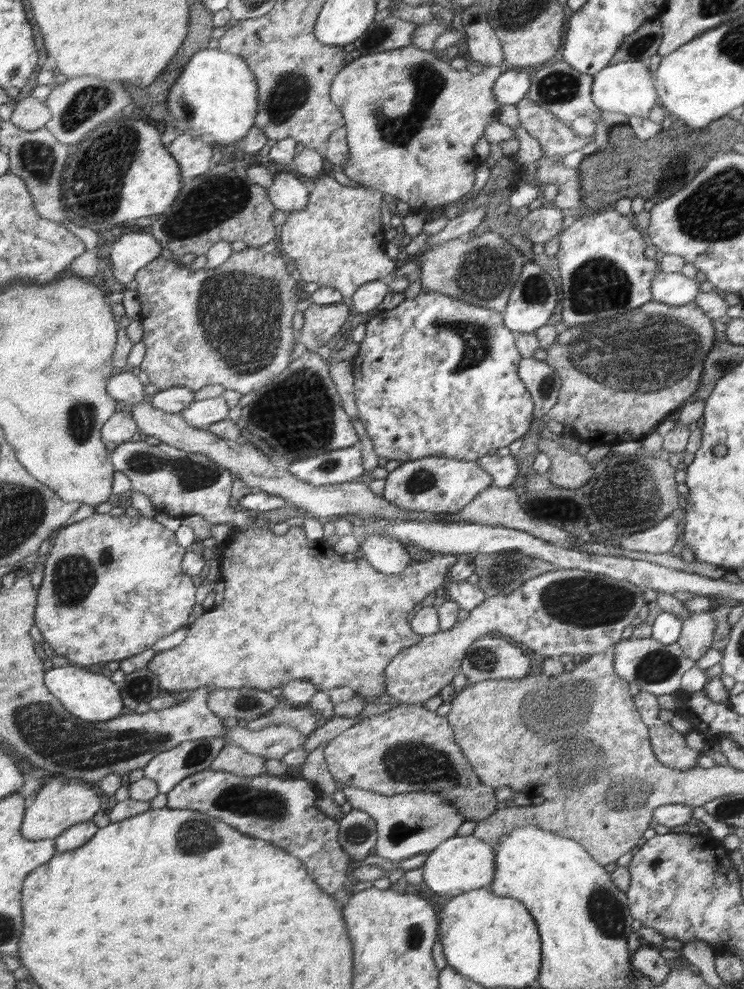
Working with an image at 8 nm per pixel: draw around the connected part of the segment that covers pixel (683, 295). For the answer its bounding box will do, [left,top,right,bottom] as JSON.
[653,272,703,306]

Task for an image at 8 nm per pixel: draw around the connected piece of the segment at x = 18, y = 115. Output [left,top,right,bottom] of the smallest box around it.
[11,96,53,132]

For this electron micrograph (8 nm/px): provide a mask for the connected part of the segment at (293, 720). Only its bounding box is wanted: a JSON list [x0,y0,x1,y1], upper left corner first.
[246,701,316,734]

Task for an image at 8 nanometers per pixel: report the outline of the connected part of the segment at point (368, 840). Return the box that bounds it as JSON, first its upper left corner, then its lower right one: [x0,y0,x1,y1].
[340,809,377,861]

